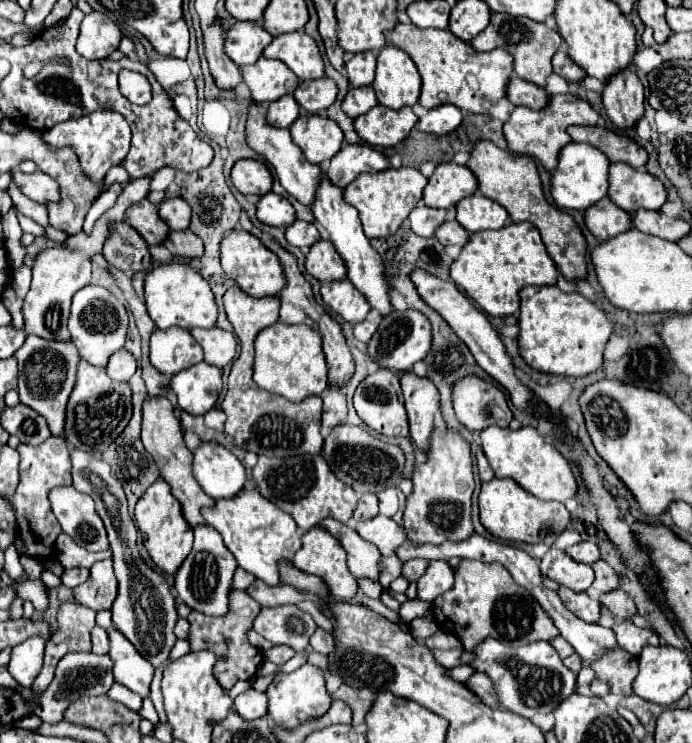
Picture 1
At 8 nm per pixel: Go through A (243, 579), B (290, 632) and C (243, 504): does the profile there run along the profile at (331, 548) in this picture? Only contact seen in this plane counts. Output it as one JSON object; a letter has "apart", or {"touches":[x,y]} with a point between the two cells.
{"A":"apart","B":"apart","C":{"touches":[300,546]}}

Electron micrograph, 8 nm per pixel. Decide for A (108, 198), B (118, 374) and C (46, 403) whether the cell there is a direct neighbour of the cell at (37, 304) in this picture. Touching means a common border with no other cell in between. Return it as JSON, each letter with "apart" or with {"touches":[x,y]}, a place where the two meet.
{"A":{"touches":[103,213]},"B":"apart","C":{"touches":[48,338]}}

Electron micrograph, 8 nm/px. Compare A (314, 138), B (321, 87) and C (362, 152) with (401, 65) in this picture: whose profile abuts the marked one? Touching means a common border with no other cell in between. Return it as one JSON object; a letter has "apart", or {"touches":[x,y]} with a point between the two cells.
{"A":"apart","B":"apart","C":"apart"}

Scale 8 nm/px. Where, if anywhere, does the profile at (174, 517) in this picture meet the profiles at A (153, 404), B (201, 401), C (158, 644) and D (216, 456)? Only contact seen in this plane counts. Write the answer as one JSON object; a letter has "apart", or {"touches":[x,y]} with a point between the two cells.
{"A":{"touches":[177,500]},"B":"apart","C":{"touches":[137,527]},"D":"apart"}

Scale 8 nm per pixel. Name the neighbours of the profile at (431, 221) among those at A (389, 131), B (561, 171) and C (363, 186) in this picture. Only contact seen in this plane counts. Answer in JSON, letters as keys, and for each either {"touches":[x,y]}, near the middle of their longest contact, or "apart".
{"A":"apart","B":"apart","C":{"touches":[409,213]}}

